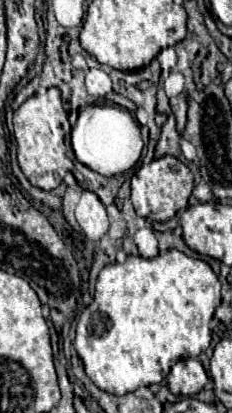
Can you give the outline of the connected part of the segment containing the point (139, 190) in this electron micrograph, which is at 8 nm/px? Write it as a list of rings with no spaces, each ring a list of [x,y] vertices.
[[[172,155],[154,159],[148,165],[142,165],[132,177],[132,203],[140,217],[152,221],[168,221],[176,215],[178,209],[188,205],[188,197],[194,189],[194,177],[190,169]]]

